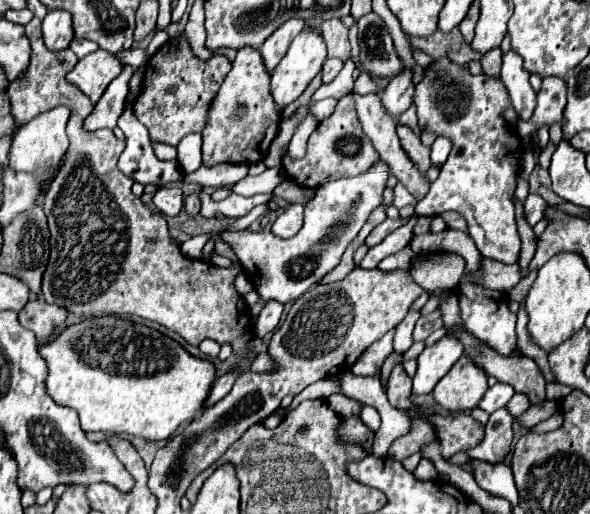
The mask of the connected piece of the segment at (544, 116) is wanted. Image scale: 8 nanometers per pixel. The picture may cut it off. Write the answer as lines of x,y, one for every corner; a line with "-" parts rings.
546,78
542,82
542,90
538,92
538,106
532,122
518,122
518,134
522,138
530,138
532,130
538,130
542,124
560,122
562,110
564,110
564,94
566,86
560,82
560,78

